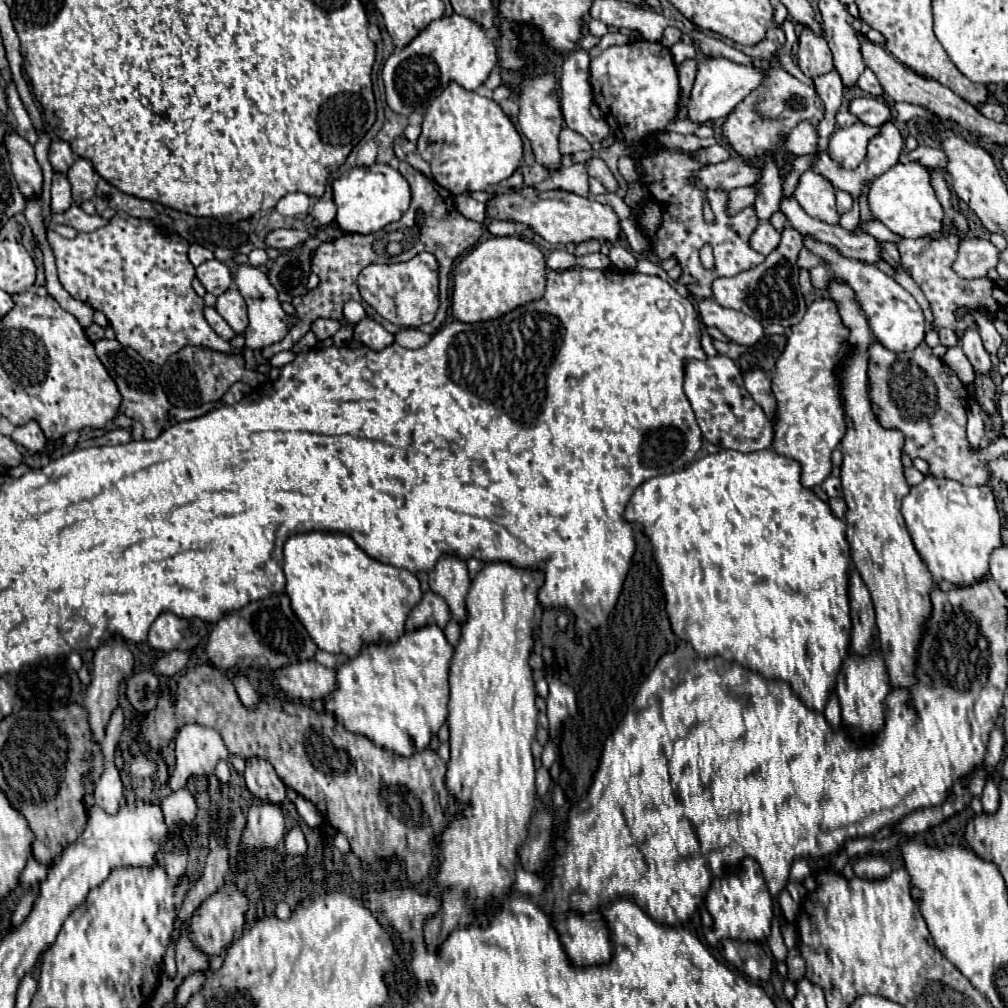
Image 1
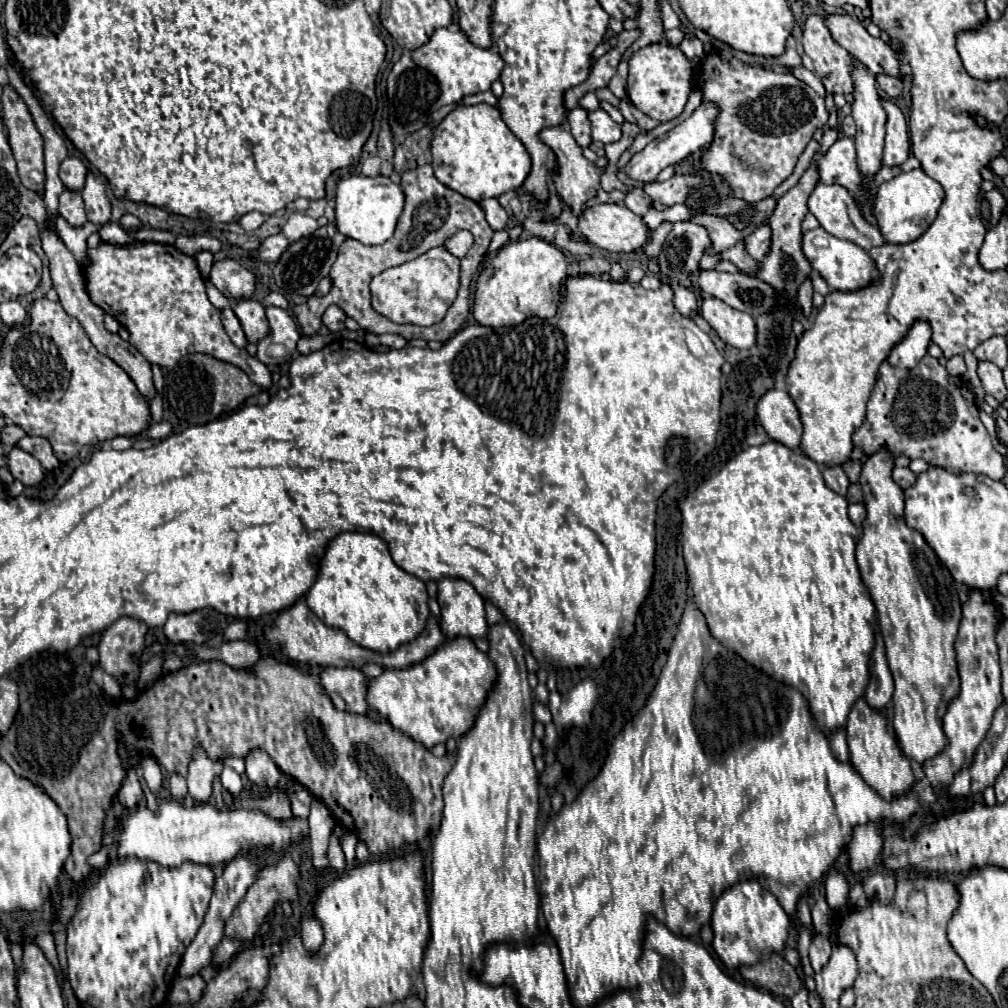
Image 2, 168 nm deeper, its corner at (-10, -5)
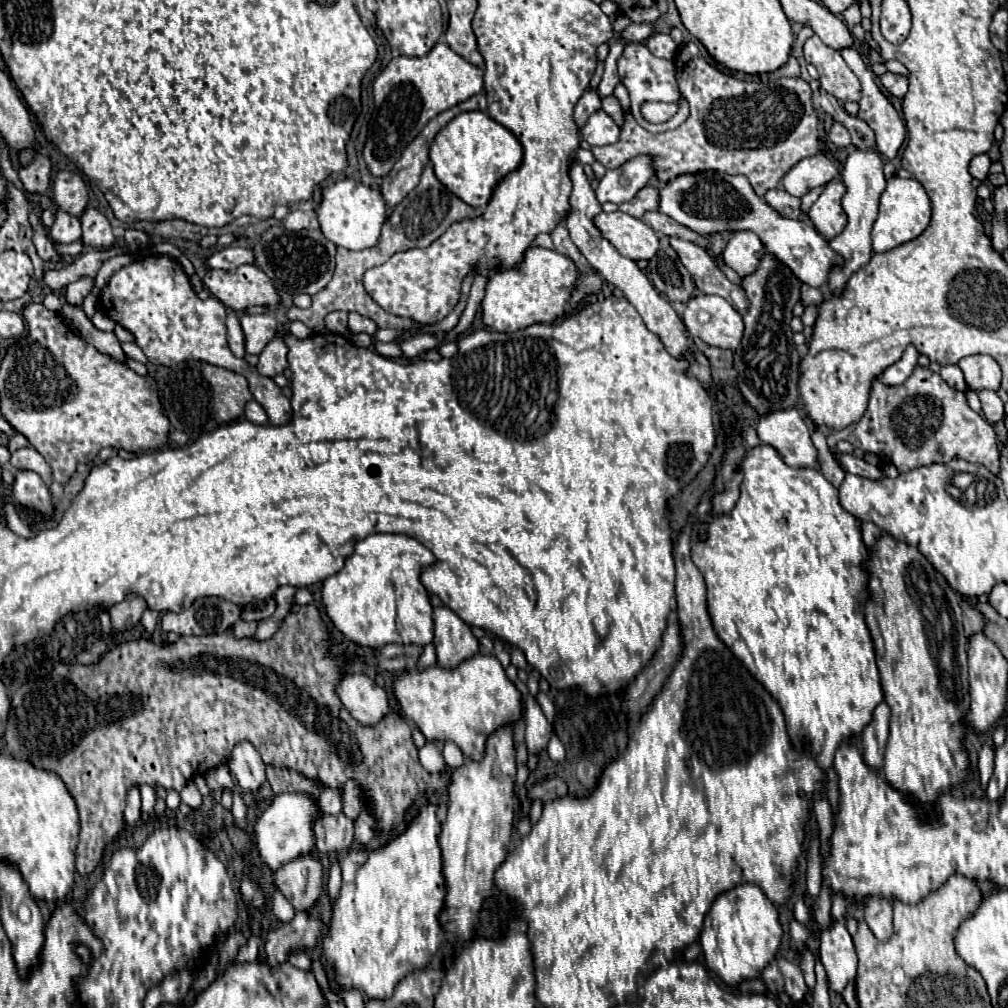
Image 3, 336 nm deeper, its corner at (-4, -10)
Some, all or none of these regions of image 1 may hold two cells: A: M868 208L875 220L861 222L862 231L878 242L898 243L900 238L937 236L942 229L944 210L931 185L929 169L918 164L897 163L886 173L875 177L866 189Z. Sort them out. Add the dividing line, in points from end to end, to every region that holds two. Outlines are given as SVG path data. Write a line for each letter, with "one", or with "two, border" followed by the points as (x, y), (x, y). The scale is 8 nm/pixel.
A: two, border (875, 220), (880, 221), (900, 237)

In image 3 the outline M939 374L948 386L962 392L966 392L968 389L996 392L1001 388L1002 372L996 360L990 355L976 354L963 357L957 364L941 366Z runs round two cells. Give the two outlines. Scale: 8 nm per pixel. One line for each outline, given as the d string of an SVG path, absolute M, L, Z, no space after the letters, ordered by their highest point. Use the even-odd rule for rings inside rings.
M969 355L958 361L968 389L974 391L998 391L1001 388L1002 372L990 355Z
M958 364L941 366L939 374L944 382L946 382L946 384L952 389L957 389L962 392L966 392L968 390L966 380L964 380L964 374L960 367L958 367Z

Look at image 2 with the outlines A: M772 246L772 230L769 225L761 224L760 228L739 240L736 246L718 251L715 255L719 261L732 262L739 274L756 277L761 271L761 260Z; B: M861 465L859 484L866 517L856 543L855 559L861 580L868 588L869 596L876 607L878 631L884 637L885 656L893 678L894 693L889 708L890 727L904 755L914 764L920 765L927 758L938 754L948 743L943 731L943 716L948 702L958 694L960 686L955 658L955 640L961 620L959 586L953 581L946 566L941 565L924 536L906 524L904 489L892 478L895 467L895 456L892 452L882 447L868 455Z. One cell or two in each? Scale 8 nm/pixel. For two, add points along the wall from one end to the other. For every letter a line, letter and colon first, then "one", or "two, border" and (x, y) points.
A: two, border (745, 238), (745, 250), (753, 258), (760, 261)
B: one

